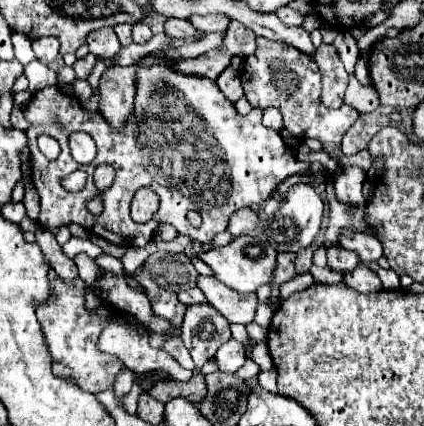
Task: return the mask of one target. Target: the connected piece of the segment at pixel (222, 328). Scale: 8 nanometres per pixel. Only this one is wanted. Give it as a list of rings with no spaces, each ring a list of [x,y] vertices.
[[[210,303],[186,307],[182,339],[198,369],[216,355],[218,347],[226,343],[228,337],[230,323]]]

